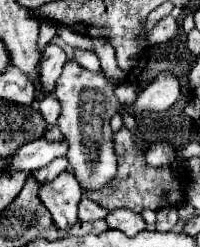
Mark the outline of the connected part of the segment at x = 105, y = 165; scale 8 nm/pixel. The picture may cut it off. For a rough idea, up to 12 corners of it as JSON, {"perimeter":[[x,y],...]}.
{"perimeter":[[65,66],[57,126],[83,190],[117,172],[109,120],[121,112],[103,74]]}

